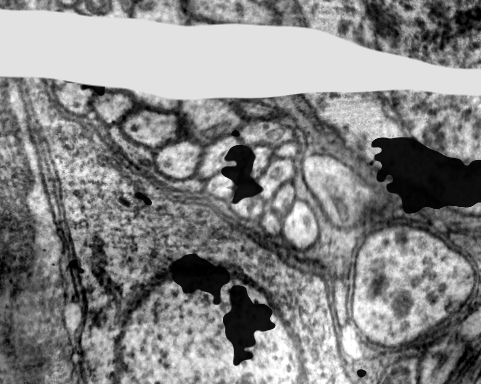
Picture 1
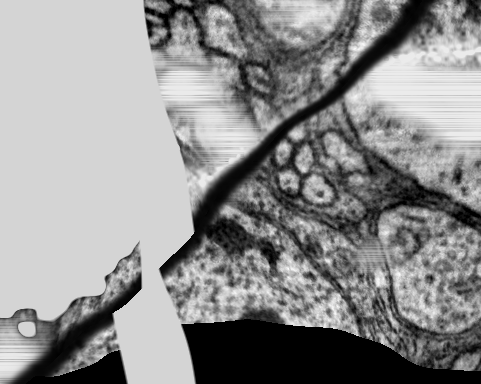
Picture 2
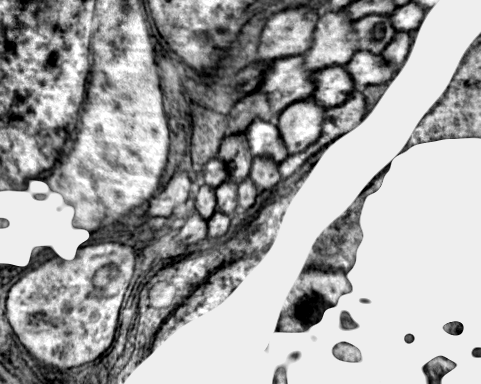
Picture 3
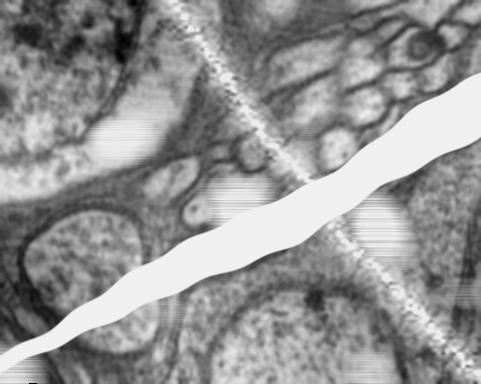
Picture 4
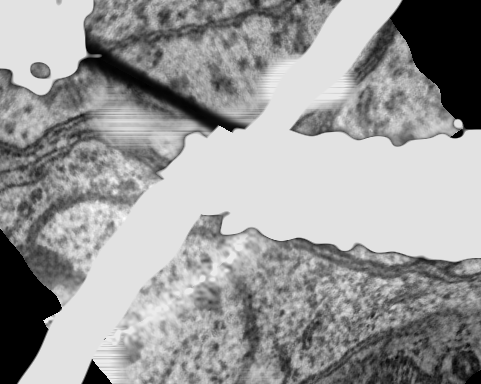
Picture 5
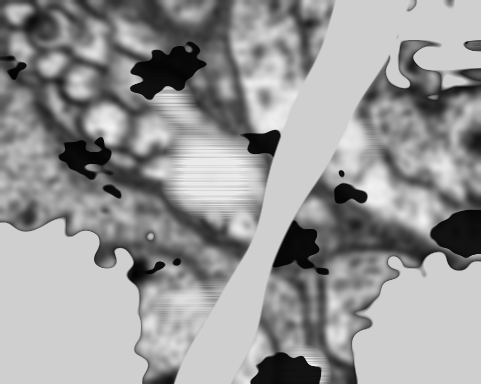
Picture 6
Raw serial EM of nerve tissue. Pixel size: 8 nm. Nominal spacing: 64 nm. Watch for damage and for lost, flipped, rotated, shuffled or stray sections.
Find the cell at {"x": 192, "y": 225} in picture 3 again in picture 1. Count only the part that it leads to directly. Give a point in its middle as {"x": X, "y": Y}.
{"x": 301, "y": 228}

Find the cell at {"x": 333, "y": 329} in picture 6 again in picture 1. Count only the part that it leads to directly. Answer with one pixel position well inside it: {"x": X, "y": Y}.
{"x": 406, "y": 282}

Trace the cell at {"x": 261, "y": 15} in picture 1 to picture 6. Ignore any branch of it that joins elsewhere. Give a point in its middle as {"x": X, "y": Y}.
{"x": 141, "y": 40}

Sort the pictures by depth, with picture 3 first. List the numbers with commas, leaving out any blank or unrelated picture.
3, 2, 5, 6, 4, 1

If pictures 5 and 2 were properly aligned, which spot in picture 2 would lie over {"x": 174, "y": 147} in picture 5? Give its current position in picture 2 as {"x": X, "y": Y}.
{"x": 316, "y": 192}

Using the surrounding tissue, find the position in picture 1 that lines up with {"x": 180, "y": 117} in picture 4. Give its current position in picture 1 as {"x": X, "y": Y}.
{"x": 319, "y": 118}

